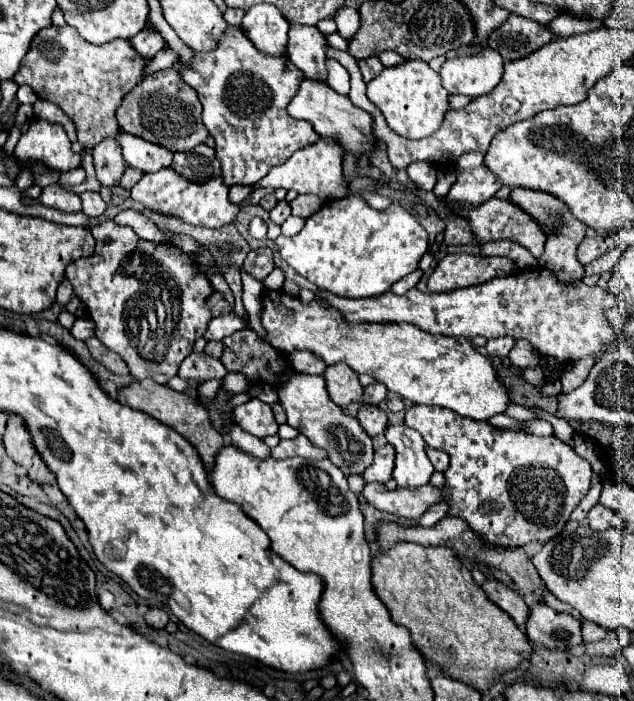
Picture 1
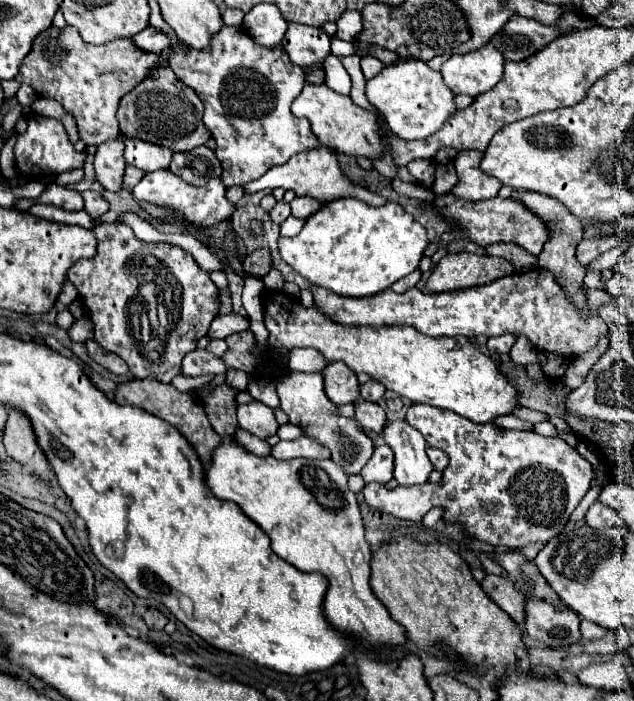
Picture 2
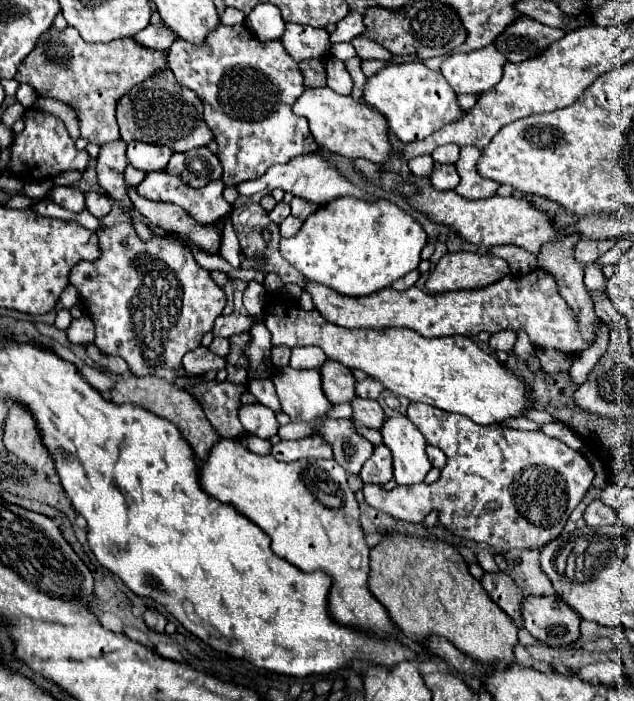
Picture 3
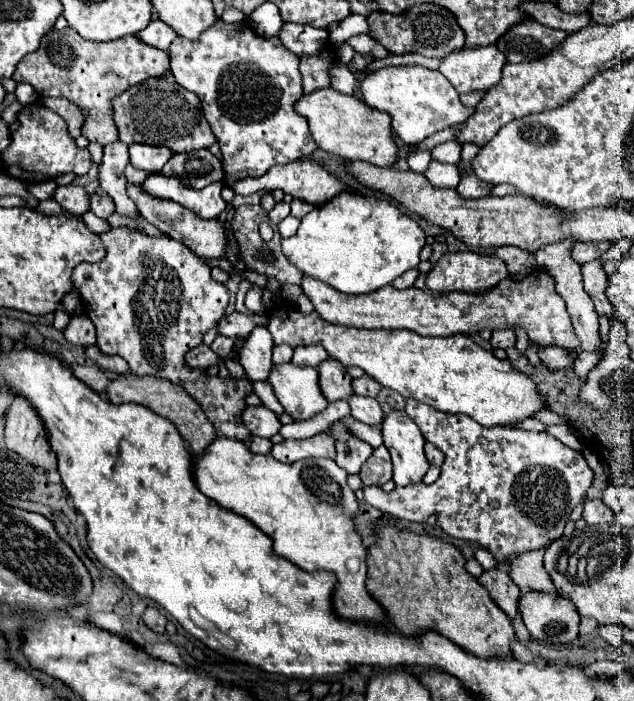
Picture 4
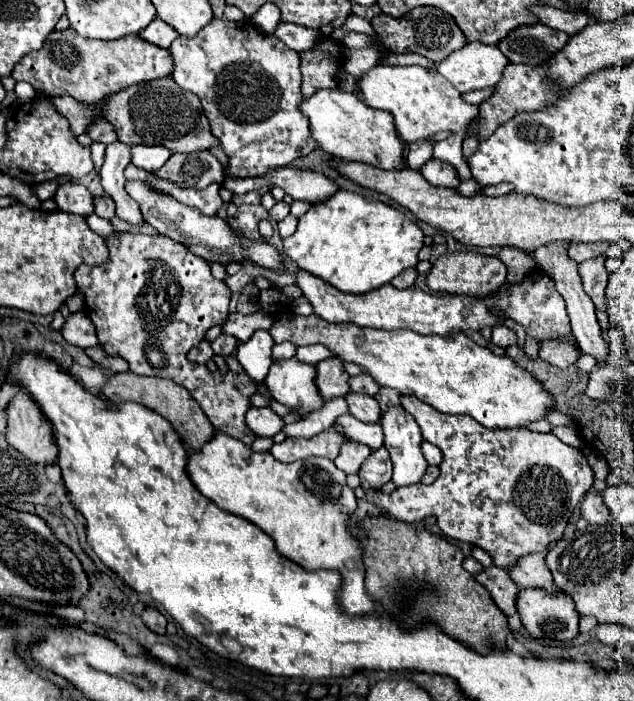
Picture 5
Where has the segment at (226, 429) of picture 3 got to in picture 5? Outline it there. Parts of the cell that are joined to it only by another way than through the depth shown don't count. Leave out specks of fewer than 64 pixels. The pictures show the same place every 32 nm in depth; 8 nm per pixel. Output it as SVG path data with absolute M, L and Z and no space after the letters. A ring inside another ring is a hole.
M118 232L116 236L106 238L110 248L110 260L100 266L82 264L76 270L76 284L78 290L86 296L86 314L96 324L100 346L110 356L126 358L130 370L138 376L158 376L170 378L182 384L202 406L208 420L216 430L226 430L232 438L250 446L256 440L256 434L246 426L244 416L246 410L252 406L250 396L258 392L258 384L246 372L210 372L206 364L192 364L186 354L190 348L200 344L200 334L214 324L220 324L228 318L228 304L230 304L230 288L224 280L216 280L210 274L210 264L204 258L192 254L184 244L178 244L166 236L144 236L144 234L124 234Z

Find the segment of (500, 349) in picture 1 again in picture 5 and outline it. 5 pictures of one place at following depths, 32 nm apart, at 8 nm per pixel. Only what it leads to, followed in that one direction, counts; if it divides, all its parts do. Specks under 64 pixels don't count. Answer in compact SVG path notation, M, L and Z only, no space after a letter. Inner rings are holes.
M496 326L496 328L492 328L492 342L500 348L508 348L508 346L516 344L516 332L506 326Z

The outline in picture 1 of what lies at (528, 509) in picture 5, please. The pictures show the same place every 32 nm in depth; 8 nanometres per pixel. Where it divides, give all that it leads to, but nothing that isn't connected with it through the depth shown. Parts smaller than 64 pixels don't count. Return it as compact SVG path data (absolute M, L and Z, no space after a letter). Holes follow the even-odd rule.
M414 404L412 408L408 408L404 422L410 428L418 430L428 446L440 448L446 454L450 454L450 466L446 470L446 486L442 490L434 486L424 486L414 490L396 488L390 492L386 490L384 484L378 484L378 482L366 484L362 490L366 502L394 516L420 520L420 516L432 504L446 500L450 506L448 516L462 518L472 528L472 532L476 532L482 540L502 548L518 548L528 542L548 542L550 538L558 536L562 528L566 526L566 522L570 520L572 510L590 490L590 478L592 478L590 464L584 458L580 458L570 444L562 442L556 436L542 438L528 432L520 432L520 430L500 430L488 422L476 422L472 418L458 416L452 410L424 406L424 404L418 404L418 406Z

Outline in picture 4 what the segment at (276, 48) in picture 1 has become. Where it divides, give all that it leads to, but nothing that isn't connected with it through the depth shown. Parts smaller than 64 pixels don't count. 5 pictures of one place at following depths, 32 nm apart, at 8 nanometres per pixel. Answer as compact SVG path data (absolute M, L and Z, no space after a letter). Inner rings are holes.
M264 2L262 6L258 6L256 12L250 14L250 20L252 20L256 32L264 38L276 36L284 24L276 4L272 4L272 2Z

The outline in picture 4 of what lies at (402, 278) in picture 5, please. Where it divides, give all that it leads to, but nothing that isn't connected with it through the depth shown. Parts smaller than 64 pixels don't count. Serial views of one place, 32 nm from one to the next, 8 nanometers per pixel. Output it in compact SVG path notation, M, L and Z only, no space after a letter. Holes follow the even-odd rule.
M412 268L412 270L408 270L408 272L404 272L404 276L398 276L394 282L392 282L392 286L394 288L398 288L398 290L404 290L404 288L410 288L410 286L414 286L414 282L416 282L416 278L418 278L418 270L416 268Z

